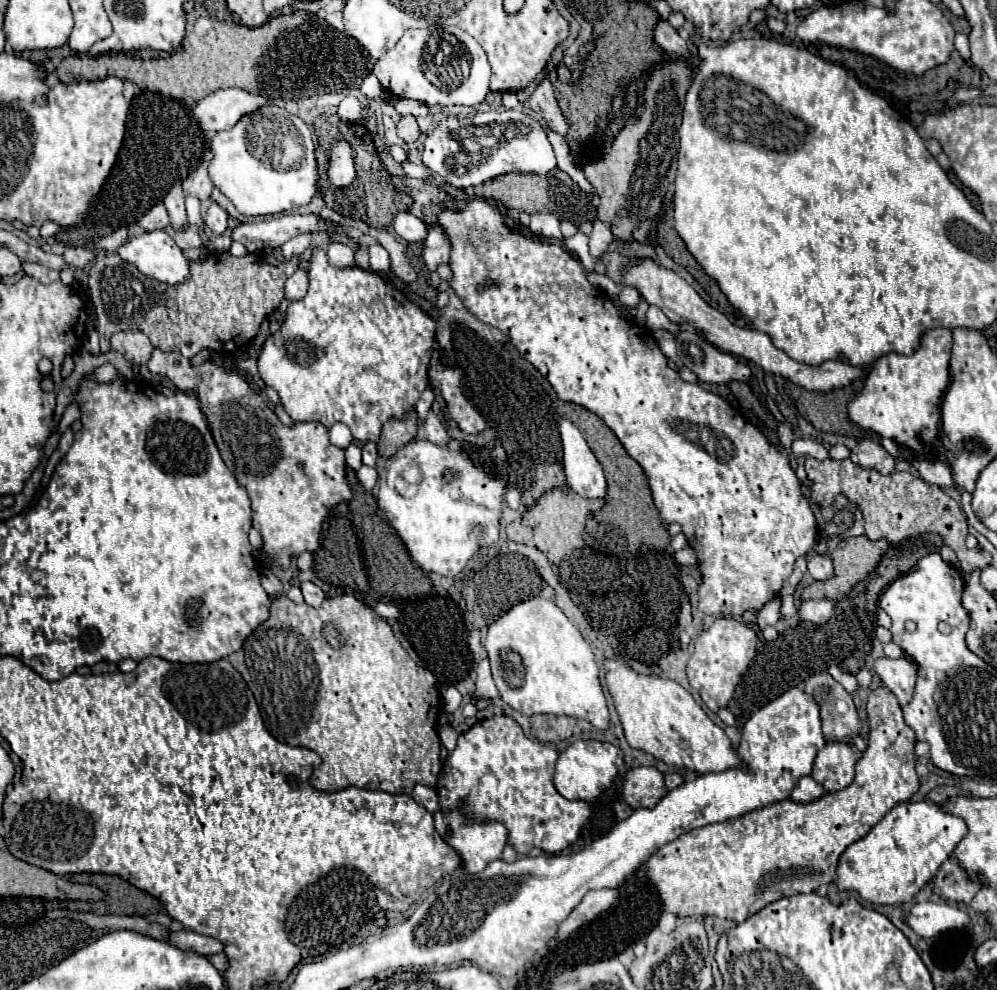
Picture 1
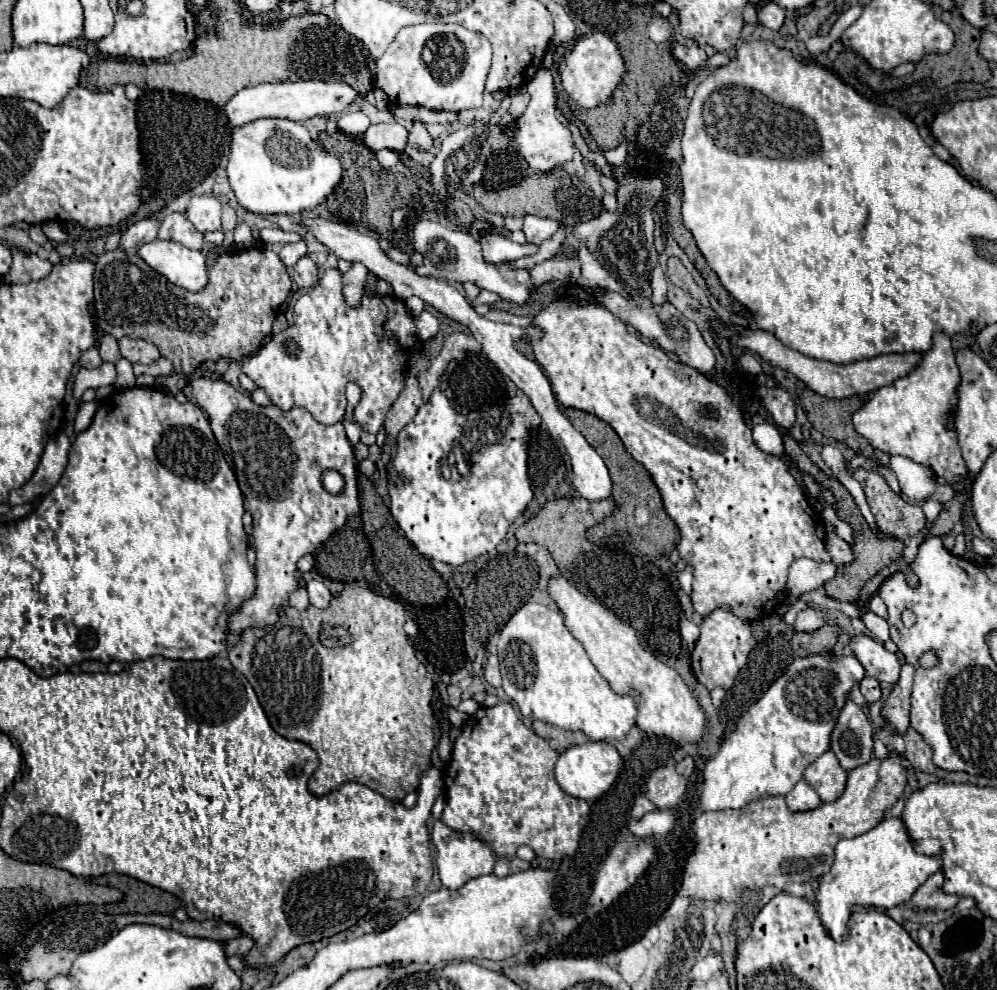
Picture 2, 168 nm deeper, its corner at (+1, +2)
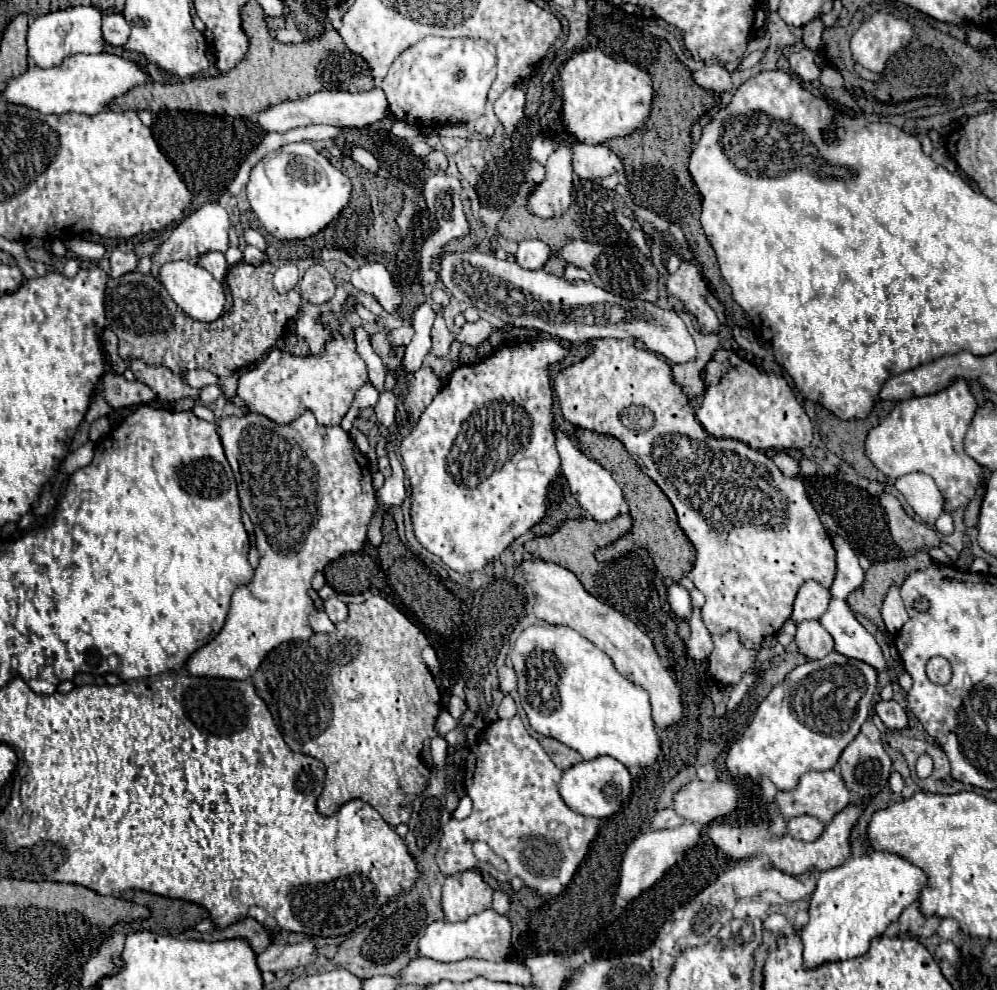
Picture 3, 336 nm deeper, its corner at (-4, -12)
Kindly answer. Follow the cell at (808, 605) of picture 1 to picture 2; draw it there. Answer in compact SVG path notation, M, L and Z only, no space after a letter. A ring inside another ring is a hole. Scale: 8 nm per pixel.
M808 606L806 610L798 612L796 622L794 622L794 628L802 630L802 632L814 632L820 626L824 626L824 616L816 606Z

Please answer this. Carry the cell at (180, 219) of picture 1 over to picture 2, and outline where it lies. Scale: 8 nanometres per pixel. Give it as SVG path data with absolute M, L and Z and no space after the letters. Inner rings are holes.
M172 212L162 220L158 238L174 240L174 242L184 244L186 248L194 248L194 250L202 250L202 246L204 246L202 234L190 224L190 220L186 218L184 212Z

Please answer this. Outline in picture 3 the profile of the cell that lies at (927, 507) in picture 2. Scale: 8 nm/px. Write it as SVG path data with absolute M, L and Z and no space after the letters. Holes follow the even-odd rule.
M893 586L893 588L887 592L881 614L883 614L885 626L887 626L887 630L889 630L891 634L897 634L897 632L903 628L903 624L907 622L909 616L907 616L907 610L905 610L905 606L903 606L903 600L901 600L901 596L899 596L899 586Z

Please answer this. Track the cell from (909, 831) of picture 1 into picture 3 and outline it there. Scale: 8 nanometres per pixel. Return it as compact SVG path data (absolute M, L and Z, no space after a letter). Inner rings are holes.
M867 852L861 858L849 858L843 866L827 870L817 880L817 888L809 902L809 922L799 930L803 942L803 966L817 968L831 960L857 958L869 950L875 936L881 936L885 928L899 918L899 914L919 898L919 890L925 882L923 870L913 866L901 856L889 852Z

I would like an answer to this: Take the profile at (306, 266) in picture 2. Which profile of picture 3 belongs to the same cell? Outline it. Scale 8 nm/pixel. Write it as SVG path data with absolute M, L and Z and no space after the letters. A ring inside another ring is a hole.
M313 264L307 268L299 282L299 294L315 306L329 302L335 296L335 288L337 284L333 280L333 274L323 264Z

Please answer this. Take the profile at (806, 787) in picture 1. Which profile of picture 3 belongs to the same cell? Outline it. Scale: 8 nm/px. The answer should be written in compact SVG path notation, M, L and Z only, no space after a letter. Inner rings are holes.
M797 816L797 818L791 818L787 822L787 834L791 838L803 840L803 842L817 840L823 830L825 830L825 826L813 816Z

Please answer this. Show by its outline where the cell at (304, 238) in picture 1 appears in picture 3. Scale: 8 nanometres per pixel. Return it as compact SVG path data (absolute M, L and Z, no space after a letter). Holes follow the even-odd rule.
M287 264L287 266L281 266L277 272L275 272L275 278L273 278L273 286L279 294L285 294L293 288L297 288L299 284L299 270L295 264Z

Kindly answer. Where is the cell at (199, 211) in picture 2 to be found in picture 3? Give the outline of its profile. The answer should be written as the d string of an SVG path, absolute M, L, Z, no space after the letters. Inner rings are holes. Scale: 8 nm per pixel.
M209 202L203 204L199 210L195 210L193 214L189 214L185 220L181 220L169 234L169 238L165 242L161 242L157 246L157 250L151 256L151 276L159 278L159 268L165 262L173 262L173 260L187 260L189 264L197 264L199 256L207 254L207 252L227 252L229 248L229 238L227 232L231 228L229 222L229 214L225 208L221 208L217 202Z

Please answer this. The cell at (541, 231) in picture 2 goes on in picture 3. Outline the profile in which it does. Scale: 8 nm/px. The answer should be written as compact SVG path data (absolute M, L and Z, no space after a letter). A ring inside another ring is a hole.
M523 240L515 252L515 260L525 270L539 270L549 258L549 246L541 240Z

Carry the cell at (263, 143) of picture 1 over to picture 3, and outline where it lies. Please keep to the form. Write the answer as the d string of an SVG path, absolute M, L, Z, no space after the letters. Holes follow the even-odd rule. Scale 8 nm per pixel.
M309 142L289 144L267 154L251 170L251 180L247 184L251 210L257 214L261 226L281 242L315 236L349 204L349 198L349 178Z

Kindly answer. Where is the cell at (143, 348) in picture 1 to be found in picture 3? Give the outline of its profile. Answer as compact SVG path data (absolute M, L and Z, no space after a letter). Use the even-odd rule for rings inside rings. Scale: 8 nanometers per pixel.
M131 362L131 370L135 378L143 384L147 384L161 400L179 400L179 398L192 397L197 400L202 389L191 388L181 382L179 376L175 376L165 366L147 366L145 362Z

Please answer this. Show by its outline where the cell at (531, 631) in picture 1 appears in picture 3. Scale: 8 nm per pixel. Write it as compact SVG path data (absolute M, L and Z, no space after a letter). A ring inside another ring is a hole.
M529 626L511 652L519 678L519 698L535 732L577 750L583 760L613 756L629 766L653 766L661 738L651 718L645 688L621 676L613 660L587 638L565 626Z

